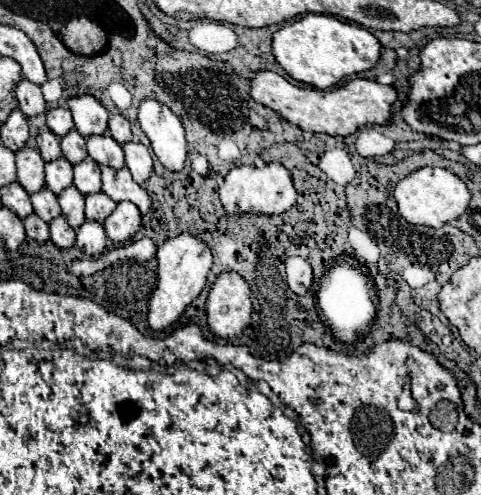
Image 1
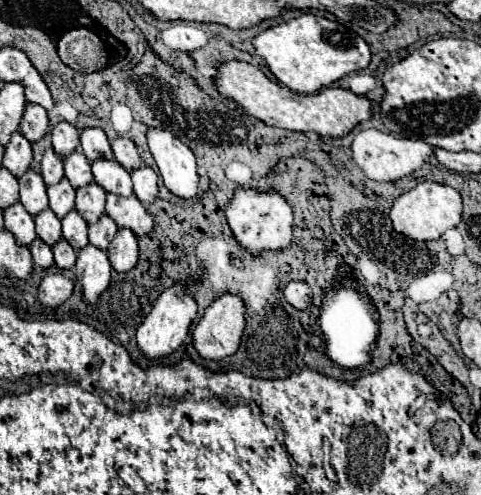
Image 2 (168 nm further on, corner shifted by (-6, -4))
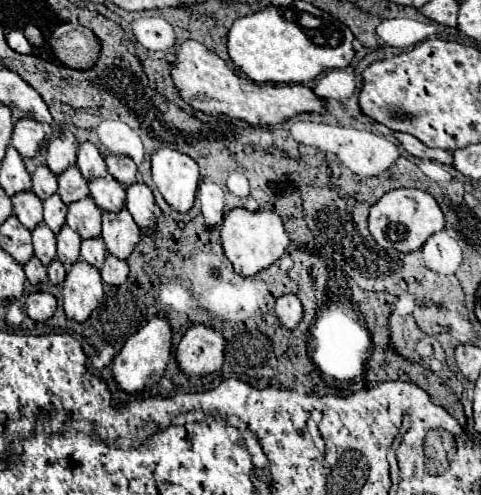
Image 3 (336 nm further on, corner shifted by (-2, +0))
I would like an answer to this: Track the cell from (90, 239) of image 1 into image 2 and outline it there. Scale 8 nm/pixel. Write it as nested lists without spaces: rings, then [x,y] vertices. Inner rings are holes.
[[[86,245],[78,251],[76,257],[76,279],[82,285],[84,299],[88,303],[96,303],[100,293],[110,283],[110,261],[108,253],[104,249],[98,249],[94,245]]]

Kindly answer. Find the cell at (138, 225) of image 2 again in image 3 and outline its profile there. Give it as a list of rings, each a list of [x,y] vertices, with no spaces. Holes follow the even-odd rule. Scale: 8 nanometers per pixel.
[[[126,209],[122,213],[104,213],[102,215],[102,241],[106,251],[118,259],[128,259],[136,243],[140,241],[138,225]]]

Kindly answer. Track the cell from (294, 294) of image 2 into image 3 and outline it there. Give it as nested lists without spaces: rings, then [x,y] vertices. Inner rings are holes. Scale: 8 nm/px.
[[[284,295],[276,301],[276,317],[284,329],[296,329],[302,321],[302,303],[296,295]]]

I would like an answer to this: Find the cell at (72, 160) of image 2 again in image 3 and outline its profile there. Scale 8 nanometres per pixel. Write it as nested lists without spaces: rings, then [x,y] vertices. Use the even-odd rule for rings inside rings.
[[[76,167],[66,169],[66,173],[62,173],[62,177],[58,177],[58,185],[60,185],[58,195],[66,205],[88,197],[88,183],[82,181],[82,175],[78,173]]]

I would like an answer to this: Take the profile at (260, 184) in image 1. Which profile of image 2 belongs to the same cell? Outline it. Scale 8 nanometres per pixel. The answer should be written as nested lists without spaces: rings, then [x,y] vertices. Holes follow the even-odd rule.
[[[236,187],[234,197],[226,207],[226,219],[238,243],[250,249],[252,253],[260,253],[264,249],[282,249],[290,245],[294,213],[288,201],[278,191],[258,191],[258,189]]]

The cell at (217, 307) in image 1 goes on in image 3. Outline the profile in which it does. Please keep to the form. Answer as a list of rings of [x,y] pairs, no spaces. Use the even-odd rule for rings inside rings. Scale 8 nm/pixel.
[[[204,325],[190,327],[176,347],[178,371],[186,377],[202,377],[214,373],[224,363],[224,339]]]

